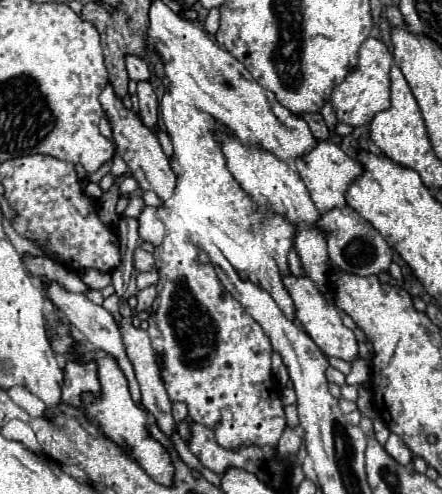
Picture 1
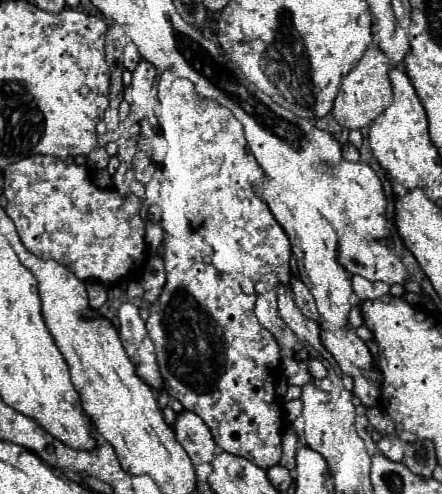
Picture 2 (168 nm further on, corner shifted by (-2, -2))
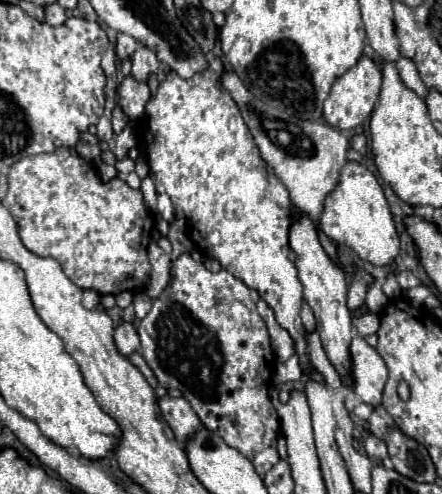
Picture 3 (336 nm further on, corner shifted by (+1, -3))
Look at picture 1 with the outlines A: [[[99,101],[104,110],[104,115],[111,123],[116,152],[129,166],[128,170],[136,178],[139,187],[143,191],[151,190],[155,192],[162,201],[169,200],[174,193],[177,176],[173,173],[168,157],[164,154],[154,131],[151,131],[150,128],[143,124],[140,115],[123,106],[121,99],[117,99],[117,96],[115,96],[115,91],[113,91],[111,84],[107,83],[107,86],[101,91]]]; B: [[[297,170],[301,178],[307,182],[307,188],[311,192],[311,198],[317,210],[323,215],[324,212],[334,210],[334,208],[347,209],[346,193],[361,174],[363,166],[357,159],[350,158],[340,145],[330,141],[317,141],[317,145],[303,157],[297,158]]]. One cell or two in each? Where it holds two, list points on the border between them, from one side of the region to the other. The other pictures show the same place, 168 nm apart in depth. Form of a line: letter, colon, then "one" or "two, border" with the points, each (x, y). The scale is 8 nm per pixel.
A: one
B: one

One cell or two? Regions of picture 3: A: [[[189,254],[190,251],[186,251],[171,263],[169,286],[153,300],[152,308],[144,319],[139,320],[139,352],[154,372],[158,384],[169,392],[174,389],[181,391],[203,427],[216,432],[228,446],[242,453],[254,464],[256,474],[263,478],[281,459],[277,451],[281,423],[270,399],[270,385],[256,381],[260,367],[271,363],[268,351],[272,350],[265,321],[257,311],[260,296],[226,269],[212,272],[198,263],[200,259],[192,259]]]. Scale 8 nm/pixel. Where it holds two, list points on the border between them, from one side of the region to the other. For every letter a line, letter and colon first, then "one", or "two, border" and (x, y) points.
A: one

